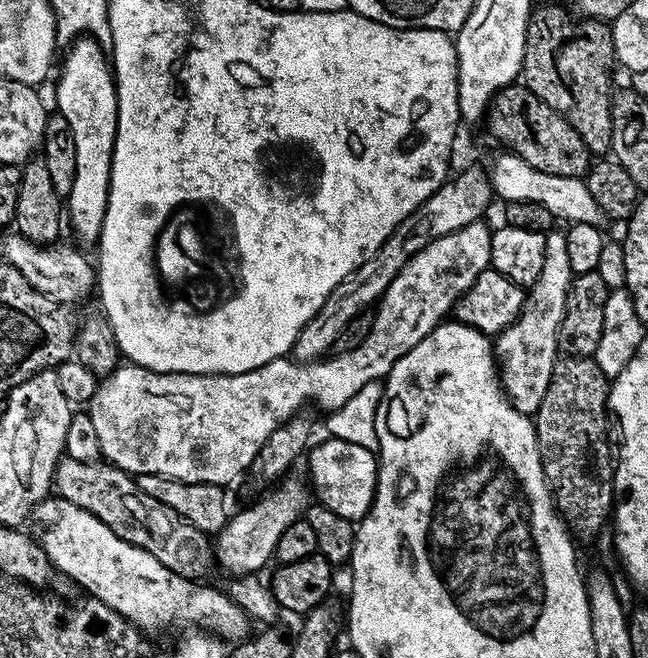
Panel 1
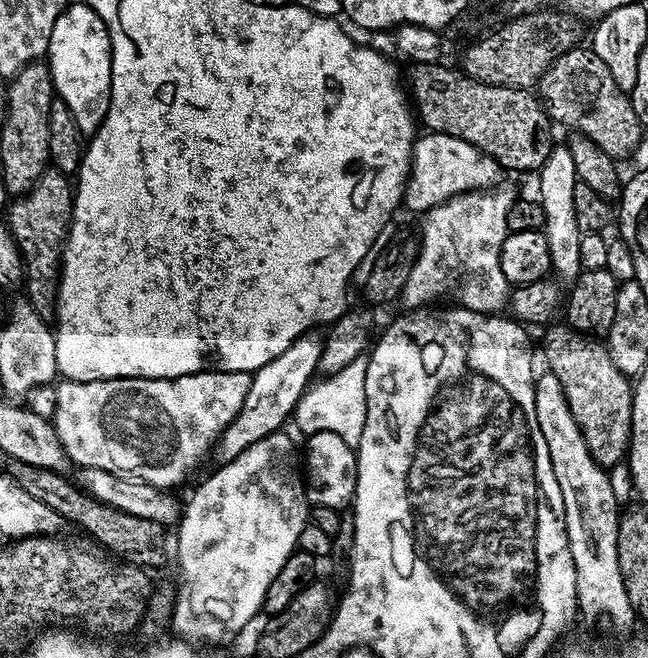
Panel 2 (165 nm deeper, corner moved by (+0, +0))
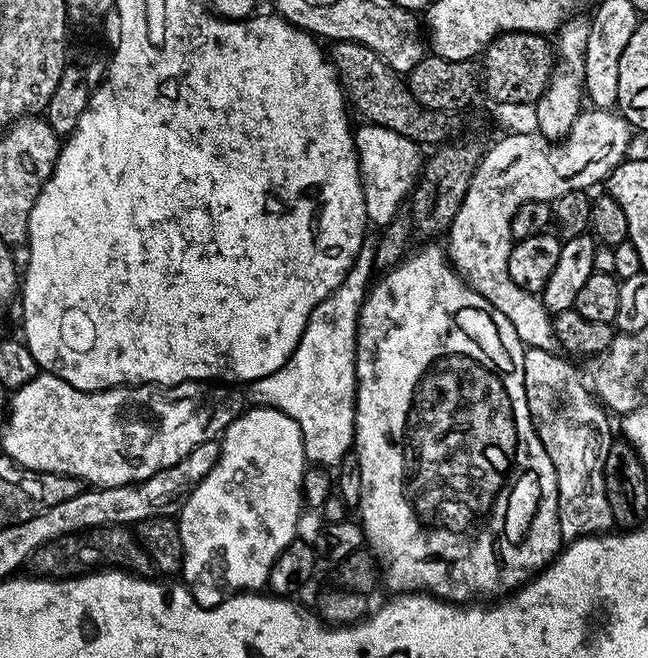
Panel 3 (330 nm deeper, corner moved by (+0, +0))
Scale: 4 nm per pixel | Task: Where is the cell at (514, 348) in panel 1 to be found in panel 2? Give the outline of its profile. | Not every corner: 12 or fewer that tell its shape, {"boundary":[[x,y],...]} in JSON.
{"boundary":[[553,147],[538,170],[552,272],[582,269],[574,158]]}

